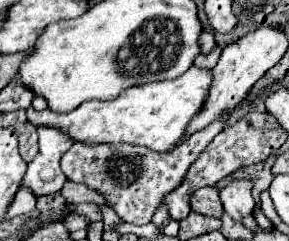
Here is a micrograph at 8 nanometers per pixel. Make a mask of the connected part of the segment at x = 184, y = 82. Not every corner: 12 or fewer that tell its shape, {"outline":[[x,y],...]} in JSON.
{"outline":[[211,72],[133,86],[33,126],[91,146],[165,152],[201,110]]}

